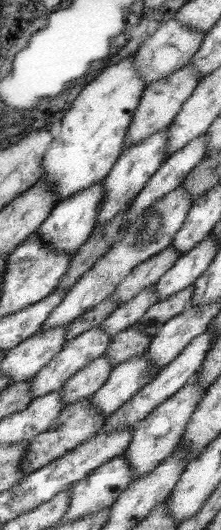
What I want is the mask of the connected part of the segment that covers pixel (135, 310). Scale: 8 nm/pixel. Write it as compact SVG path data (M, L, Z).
M151 286L134 296L131 300L117 305L117 308L100 324L100 327L109 335L115 336L119 331L127 330L159 300L156 288Z

